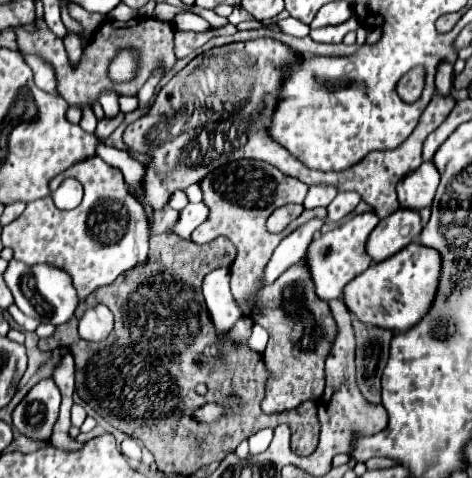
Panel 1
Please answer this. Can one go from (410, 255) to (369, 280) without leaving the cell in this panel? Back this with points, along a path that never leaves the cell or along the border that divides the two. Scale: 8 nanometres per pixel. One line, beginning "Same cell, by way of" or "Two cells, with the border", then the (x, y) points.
Same cell, by way of (395, 265)

